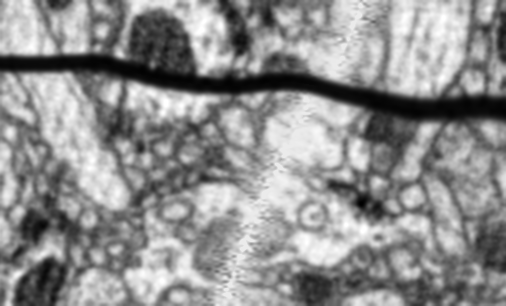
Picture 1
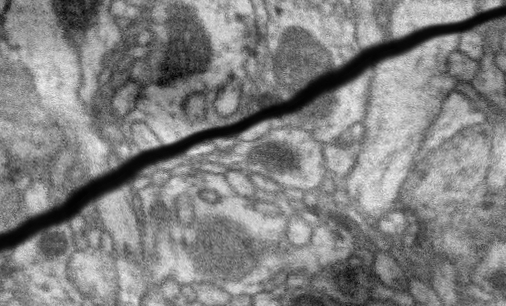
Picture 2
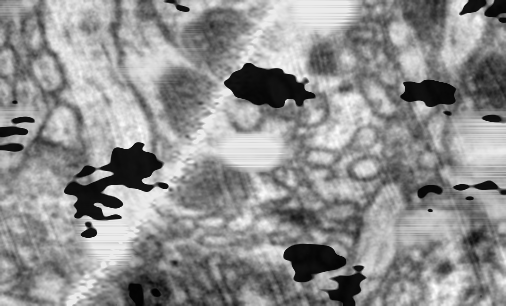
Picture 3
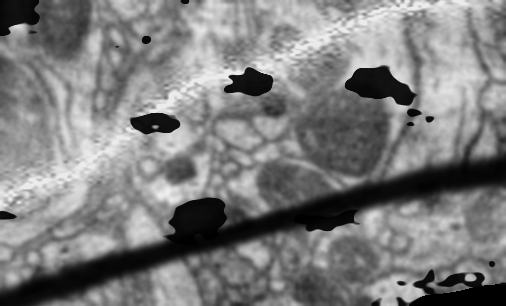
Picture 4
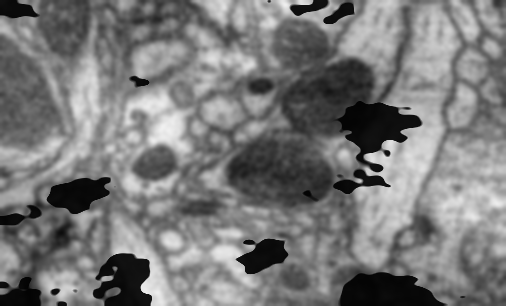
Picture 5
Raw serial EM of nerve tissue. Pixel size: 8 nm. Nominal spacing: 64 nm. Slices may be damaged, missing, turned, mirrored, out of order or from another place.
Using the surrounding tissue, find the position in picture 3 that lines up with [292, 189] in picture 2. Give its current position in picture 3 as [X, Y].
[188, 217]

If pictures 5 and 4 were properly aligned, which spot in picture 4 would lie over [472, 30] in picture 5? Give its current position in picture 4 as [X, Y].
[497, 63]

